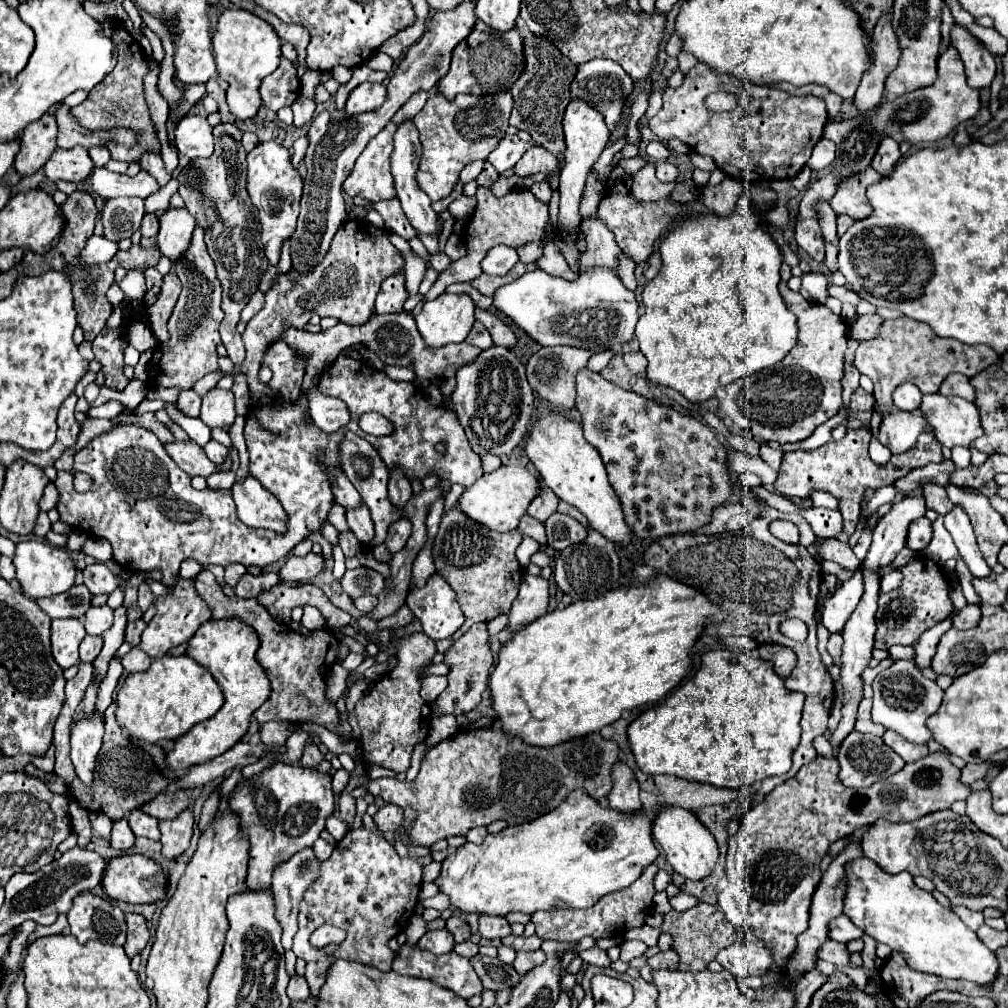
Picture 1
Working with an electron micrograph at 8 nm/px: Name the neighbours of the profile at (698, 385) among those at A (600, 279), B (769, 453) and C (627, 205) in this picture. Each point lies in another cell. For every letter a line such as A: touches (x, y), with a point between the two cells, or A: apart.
A: touches (635, 325)
B: apart
C: touches (673, 225)

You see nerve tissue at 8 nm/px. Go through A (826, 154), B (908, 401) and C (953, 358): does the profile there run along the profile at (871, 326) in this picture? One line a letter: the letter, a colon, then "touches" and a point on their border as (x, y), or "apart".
A: apart
B: apart
C: touches (874, 336)

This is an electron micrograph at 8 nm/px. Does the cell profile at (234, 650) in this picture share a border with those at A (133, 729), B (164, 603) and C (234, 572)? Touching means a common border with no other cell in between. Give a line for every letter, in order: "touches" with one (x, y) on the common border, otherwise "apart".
A: touches (218, 685)
B: touches (198, 628)
C: apart

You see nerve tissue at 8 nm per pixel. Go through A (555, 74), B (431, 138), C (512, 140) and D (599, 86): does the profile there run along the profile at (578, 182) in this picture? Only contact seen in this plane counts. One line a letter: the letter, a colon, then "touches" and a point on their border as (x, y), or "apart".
A: touches (563, 127)
B: apart
C: apart
D: touches (595, 108)

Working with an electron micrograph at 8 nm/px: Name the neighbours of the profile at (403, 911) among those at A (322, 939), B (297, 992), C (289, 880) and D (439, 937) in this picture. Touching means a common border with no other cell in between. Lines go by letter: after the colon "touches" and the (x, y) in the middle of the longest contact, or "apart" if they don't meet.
A: touches (330, 945)
B: touches (307, 984)
C: touches (300, 902)
D: apart

